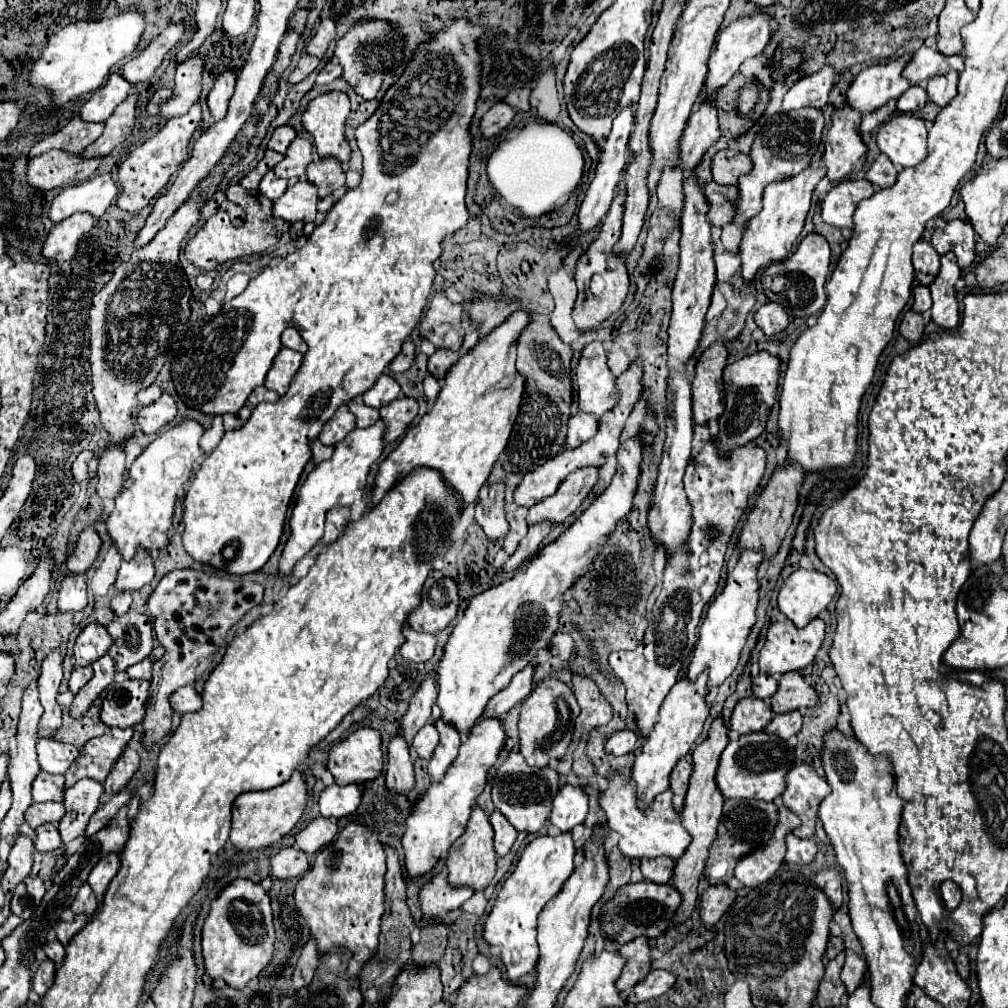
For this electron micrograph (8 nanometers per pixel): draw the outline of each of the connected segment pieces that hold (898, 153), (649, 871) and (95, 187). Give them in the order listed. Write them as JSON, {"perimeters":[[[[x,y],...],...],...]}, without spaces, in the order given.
{"perimeters":[[[[892,115],[878,129],[876,141],[898,171],[922,163],[928,155],[926,125],[916,115]]],[[[658,857],[658,859],[642,859],[642,875],[648,881],[654,883],[670,883],[672,875],[674,875],[674,861],[666,859],[666,857]]],[[[110,173],[98,175],[94,179],[86,179],[72,187],[60,191],[50,207],[50,219],[54,223],[78,213],[88,211],[96,217],[102,217],[104,211],[118,195],[118,185],[114,183]]]]}

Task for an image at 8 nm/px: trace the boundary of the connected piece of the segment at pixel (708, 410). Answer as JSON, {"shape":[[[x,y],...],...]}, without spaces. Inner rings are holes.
{"shape":[[[712,343],[696,363],[696,375],[692,381],[692,411],[696,425],[708,425],[710,419],[718,419],[724,411],[724,387],[722,369],[726,367],[728,351],[724,343]]]}

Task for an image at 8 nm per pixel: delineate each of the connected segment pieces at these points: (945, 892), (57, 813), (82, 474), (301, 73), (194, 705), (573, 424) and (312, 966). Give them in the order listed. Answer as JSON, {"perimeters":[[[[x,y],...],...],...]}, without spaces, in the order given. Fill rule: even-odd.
{"perimeters":[[[[946,881],[946,883],[942,883],[940,891],[942,891],[942,899],[944,899],[944,903],[946,903],[946,907],[948,907],[948,909],[954,909],[954,907],[958,907],[958,905],[960,905],[962,891],[960,891],[960,887],[958,887],[958,885],[954,885],[954,883]]],[[[32,803],[26,811],[26,821],[32,829],[44,825],[44,823],[58,823],[66,815],[66,809],[62,803]]],[[[82,451],[78,455],[78,459],[74,461],[72,465],[72,475],[76,481],[86,481],[90,475],[88,475],[88,461],[94,459],[94,453],[92,451]]],[[[302,55],[300,57],[300,63],[298,63],[298,67],[294,69],[294,73],[290,75],[290,83],[294,85],[294,83],[298,83],[298,81],[302,81],[306,75],[310,75],[316,67],[318,67],[318,63],[320,63],[320,59],[318,57],[314,57],[314,55]]],[[[186,685],[178,691],[174,691],[174,695],[170,697],[170,705],[174,709],[174,713],[192,713],[192,711],[198,711],[202,707],[202,697],[200,693],[196,693],[194,687]]],[[[576,413],[570,417],[568,423],[568,435],[566,435],[566,447],[564,449],[574,449],[582,443],[586,443],[586,439],[592,439],[598,433],[598,419],[590,413]]],[[[310,939],[302,949],[302,955],[298,959],[298,965],[296,965],[296,971],[294,971],[294,977],[292,977],[296,991],[300,991],[300,989],[304,989],[312,983],[318,965],[320,965],[320,957],[318,957],[318,951],[316,951],[316,941]]]]}

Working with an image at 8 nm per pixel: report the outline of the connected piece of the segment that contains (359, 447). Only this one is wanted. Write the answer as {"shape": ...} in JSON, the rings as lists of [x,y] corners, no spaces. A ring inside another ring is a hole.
{"shape":[[[378,421],[376,425],[368,427],[368,429],[354,429],[344,443],[338,443],[332,457],[322,461],[320,465],[316,465],[304,485],[298,491],[294,509],[292,509],[292,517],[290,517],[290,537],[288,543],[284,545],[282,557],[280,557],[280,577],[288,577],[292,567],[320,541],[320,537],[324,535],[324,515],[328,509],[332,507],[352,507],[354,501],[362,499],[364,489],[366,489],[366,477],[370,473],[370,467],[380,459],[382,451],[384,451],[384,443],[382,443],[382,421]]]}

